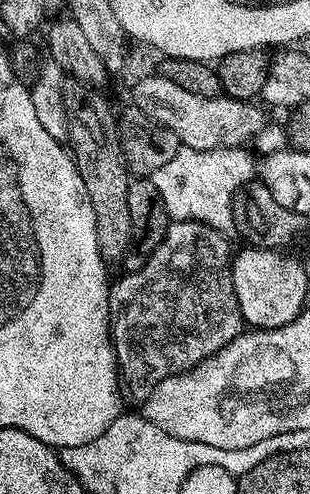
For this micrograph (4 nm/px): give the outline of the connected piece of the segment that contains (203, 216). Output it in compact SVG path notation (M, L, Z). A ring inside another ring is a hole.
M180 146L172 161L151 176L152 183L163 197L168 218L174 222L197 220L231 237L236 234L232 215L232 199L237 189L252 182L257 173L254 154L243 147L221 147L218 151L202 151Z

